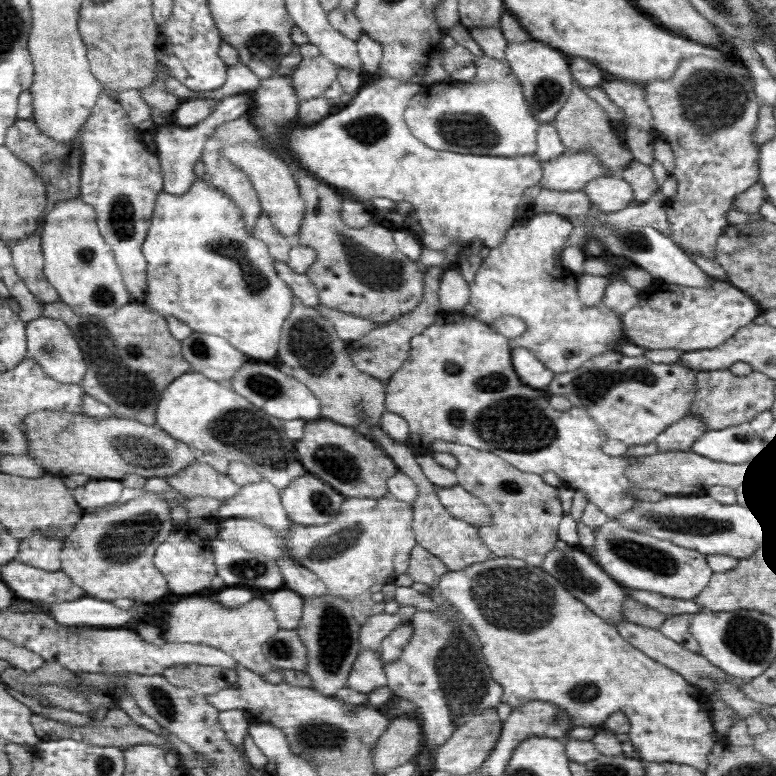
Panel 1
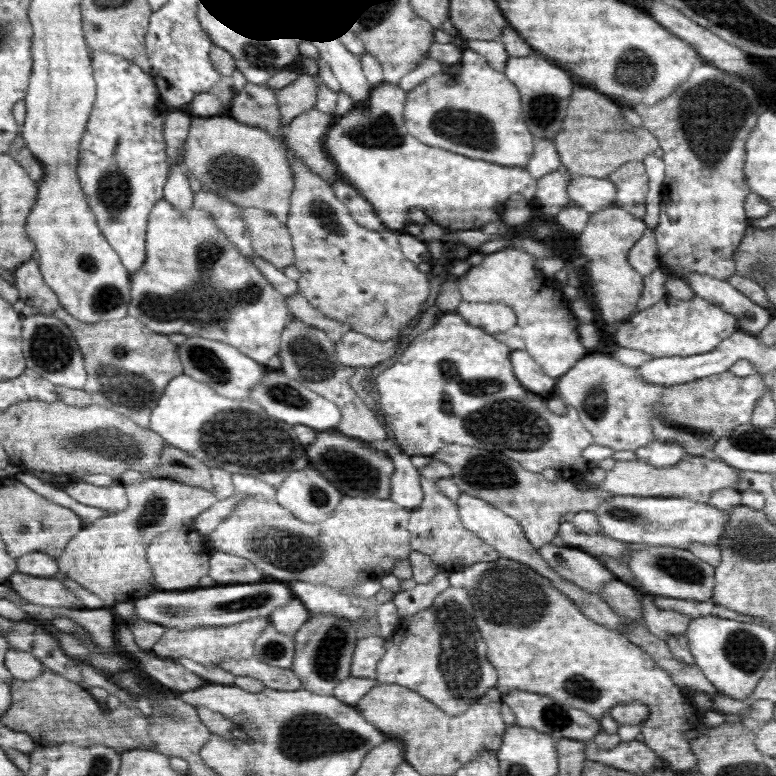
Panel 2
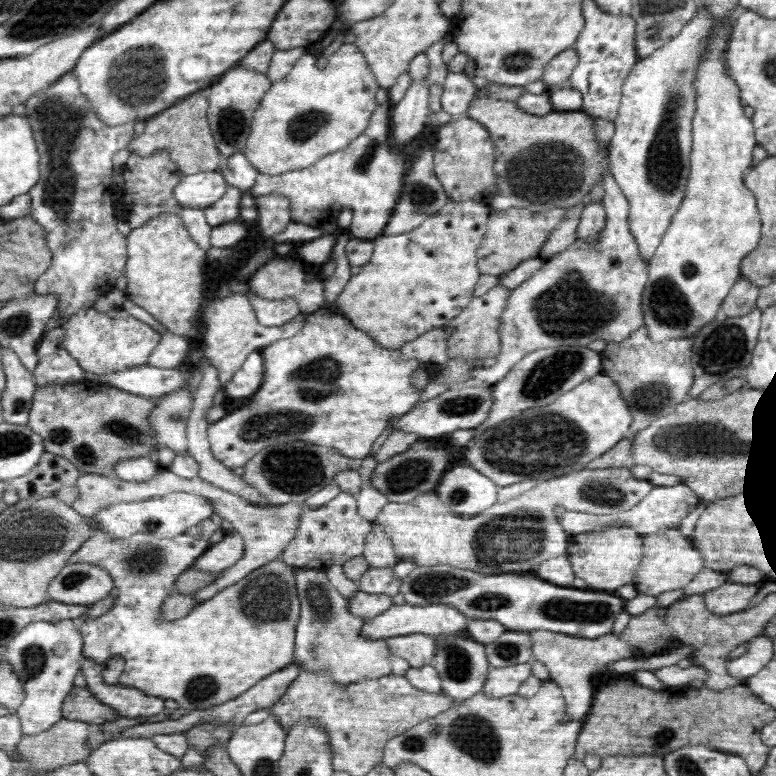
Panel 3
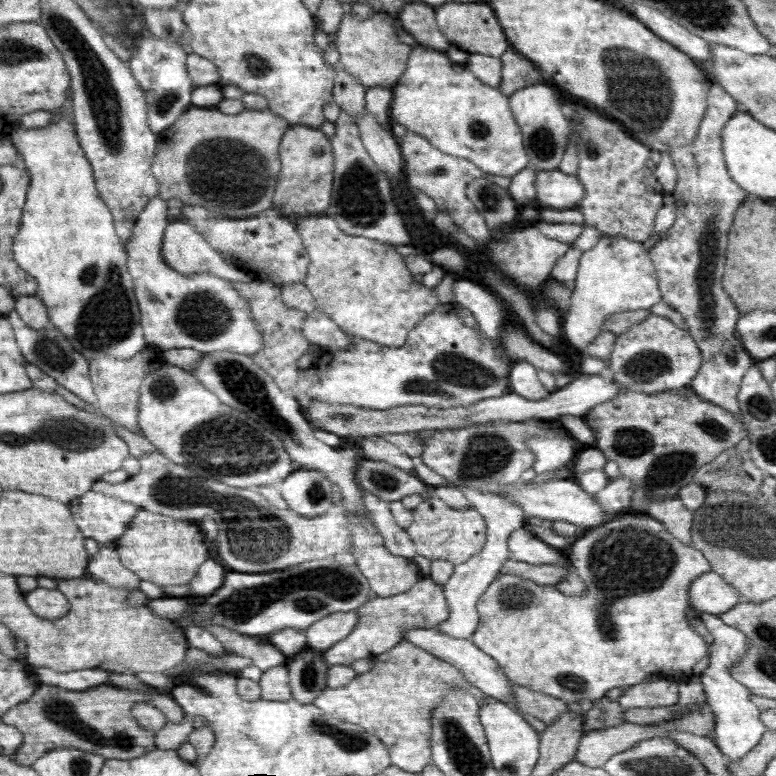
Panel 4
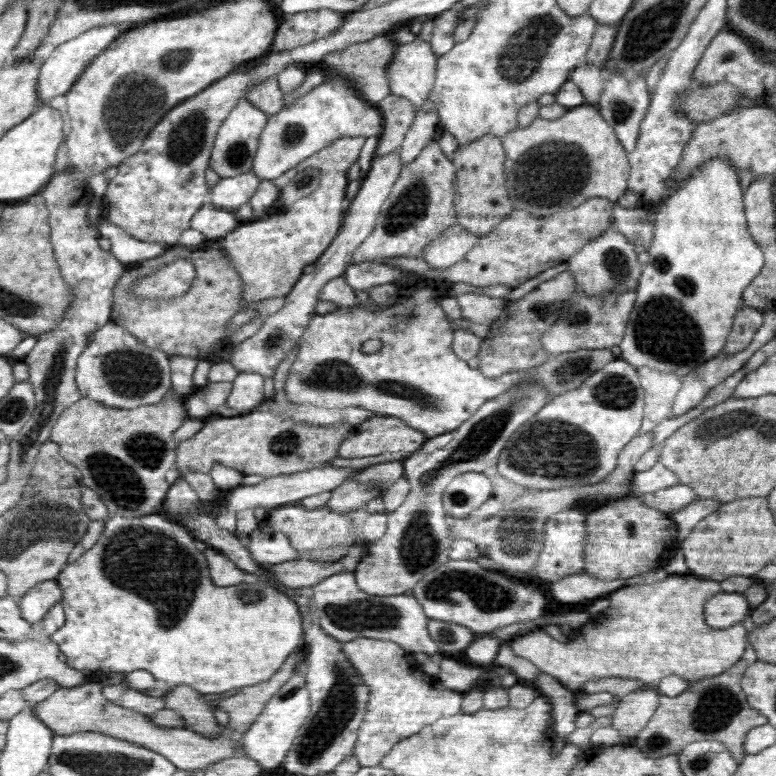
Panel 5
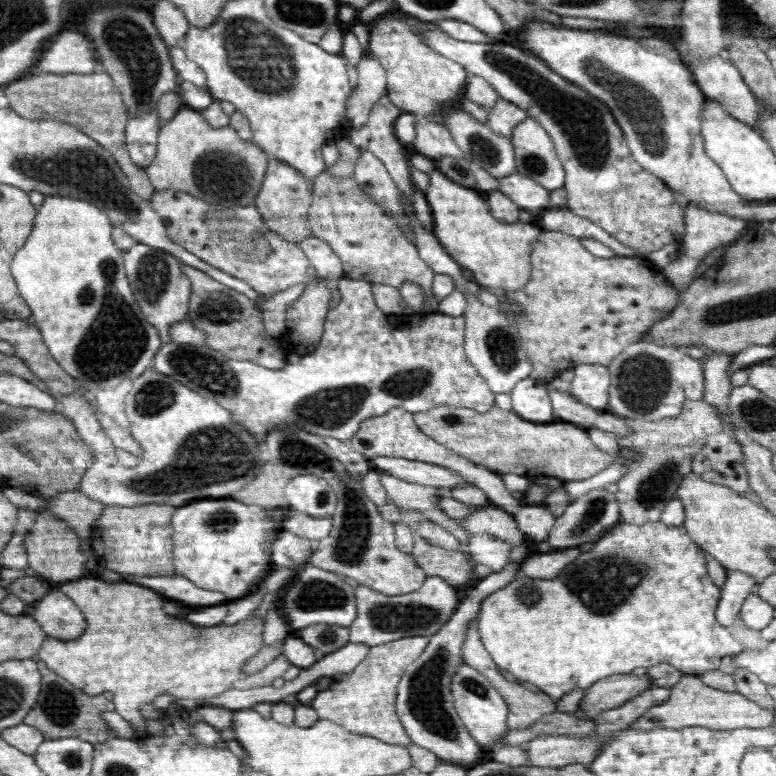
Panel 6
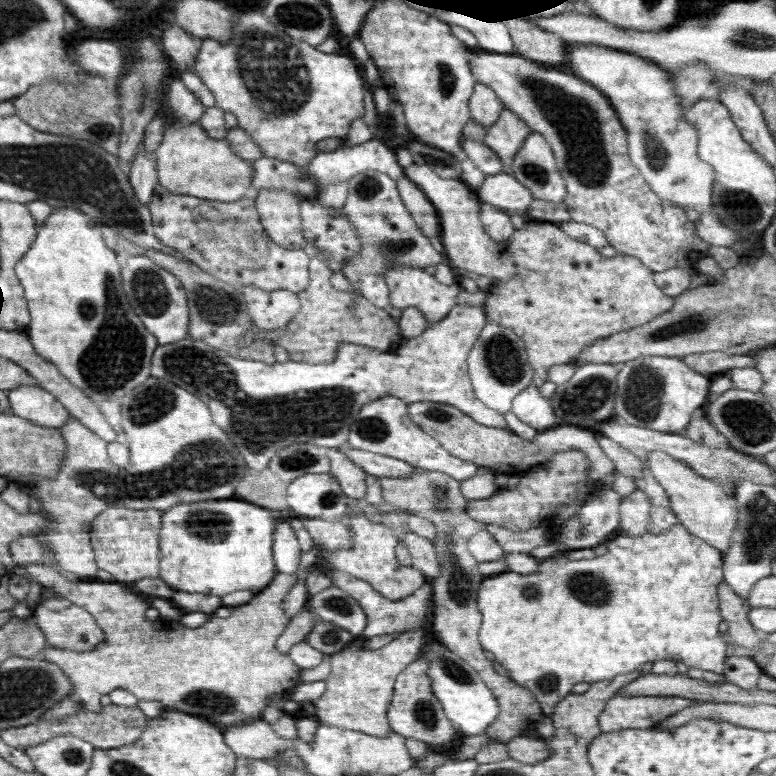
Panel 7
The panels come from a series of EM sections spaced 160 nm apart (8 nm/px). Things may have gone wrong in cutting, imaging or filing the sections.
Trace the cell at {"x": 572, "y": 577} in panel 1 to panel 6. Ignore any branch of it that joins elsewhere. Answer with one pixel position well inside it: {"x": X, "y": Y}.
{"x": 484, "y": 549}

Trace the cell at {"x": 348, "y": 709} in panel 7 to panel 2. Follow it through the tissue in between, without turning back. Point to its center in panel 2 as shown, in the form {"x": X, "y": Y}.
{"x": 436, "y": 745}

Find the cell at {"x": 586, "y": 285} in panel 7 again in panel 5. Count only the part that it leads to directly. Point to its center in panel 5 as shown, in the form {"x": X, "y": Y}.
{"x": 195, "y": 325}

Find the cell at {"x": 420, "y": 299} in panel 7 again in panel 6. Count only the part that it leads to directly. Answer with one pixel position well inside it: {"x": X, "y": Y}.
{"x": 368, "y": 241}

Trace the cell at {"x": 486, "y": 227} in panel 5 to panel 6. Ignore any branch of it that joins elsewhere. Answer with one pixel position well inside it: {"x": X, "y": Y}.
{"x": 285, "y": 202}

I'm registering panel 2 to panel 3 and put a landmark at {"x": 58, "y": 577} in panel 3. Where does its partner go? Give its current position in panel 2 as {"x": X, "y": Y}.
{"x": 717, "y": 577}

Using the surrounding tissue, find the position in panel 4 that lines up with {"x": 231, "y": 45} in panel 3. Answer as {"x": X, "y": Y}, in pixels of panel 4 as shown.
{"x": 544, "y": 45}

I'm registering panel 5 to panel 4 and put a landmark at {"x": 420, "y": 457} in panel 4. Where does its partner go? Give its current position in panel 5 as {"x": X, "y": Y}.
{"x": 355, "y": 457}

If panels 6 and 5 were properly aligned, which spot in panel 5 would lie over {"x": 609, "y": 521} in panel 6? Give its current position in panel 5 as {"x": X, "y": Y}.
{"x": 166, "y": 521}

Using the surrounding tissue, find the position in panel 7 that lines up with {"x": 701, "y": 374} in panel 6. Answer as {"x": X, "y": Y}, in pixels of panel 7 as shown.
{"x": 701, "y": 374}

